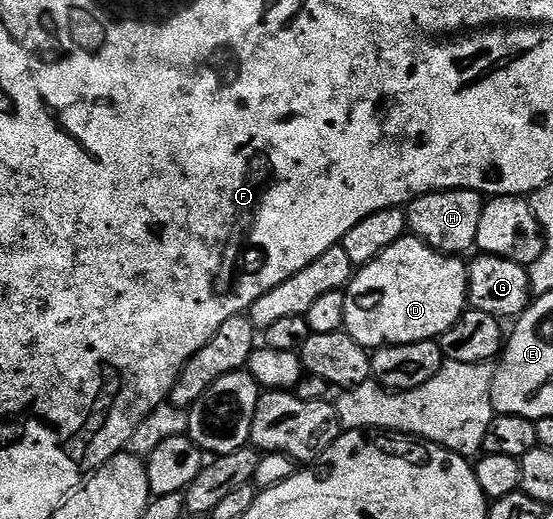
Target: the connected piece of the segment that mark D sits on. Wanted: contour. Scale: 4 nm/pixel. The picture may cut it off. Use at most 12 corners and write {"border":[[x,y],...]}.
{"border":[[403,237],[357,268],[344,330],[367,349],[437,340],[467,264]]}

